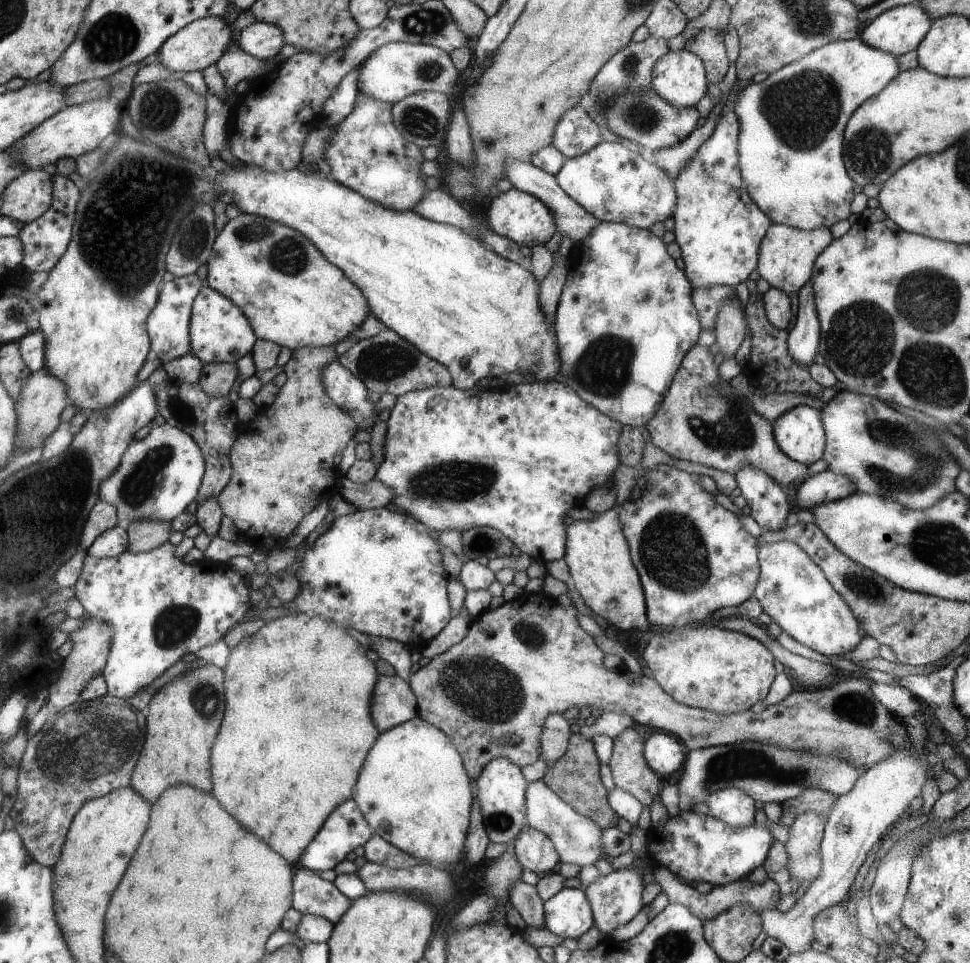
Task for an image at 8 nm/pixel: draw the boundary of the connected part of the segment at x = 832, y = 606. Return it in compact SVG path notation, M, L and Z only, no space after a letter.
M773 540L759 546L760 574L756 582L755 592L752 597L759 602L763 612L771 618L772 622L779 625L793 640L799 644L819 652L828 658L838 658L845 653L851 653L860 644L863 636L860 634L859 623L856 615L848 603L841 598L833 588L832 583L825 578L824 571L795 543L789 541Z

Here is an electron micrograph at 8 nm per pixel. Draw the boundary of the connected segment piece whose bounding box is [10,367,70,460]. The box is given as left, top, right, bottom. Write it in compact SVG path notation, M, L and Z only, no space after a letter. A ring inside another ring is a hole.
M45 367L40 371L33 372L28 378L27 384L21 391L21 398L16 401L18 412L18 431L15 438L16 447L10 456L27 454L33 448L39 448L45 444L45 440L57 430L61 422L61 412L70 404L67 385L58 378L55 378Z

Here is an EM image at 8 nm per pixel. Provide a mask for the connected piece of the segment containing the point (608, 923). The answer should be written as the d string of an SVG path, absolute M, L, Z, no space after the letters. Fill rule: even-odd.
M645 856L643 862L635 870L631 866L628 869L613 869L612 872L606 875L599 875L594 878L593 882L583 888L588 901L591 903L594 924L601 932L603 941L611 940L609 938L610 932L615 930L615 927L629 922L642 909L641 891L644 887L641 884L641 874L645 870L651 870L652 868L653 865Z

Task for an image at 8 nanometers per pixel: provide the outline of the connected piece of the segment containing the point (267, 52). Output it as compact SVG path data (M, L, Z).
M255 21L240 30L236 39L245 54L258 60L269 60L284 46L283 32L277 26Z

